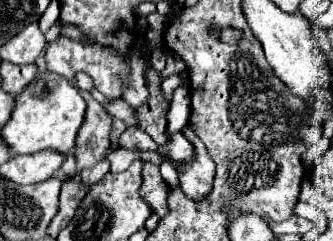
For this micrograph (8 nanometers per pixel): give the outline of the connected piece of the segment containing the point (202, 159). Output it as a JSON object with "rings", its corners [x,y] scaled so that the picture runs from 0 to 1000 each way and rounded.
{"rings":[[[556,523],[544,539],[562,581],[580,598],[580,672],[544,672],[538,697],[538,763],[550,780],[550,797],[580,822],[580,830],[610,830],[640,772],[640,730],[646,730],[646,672],[634,664],[616,598],[598,581],[598,564]]]}

